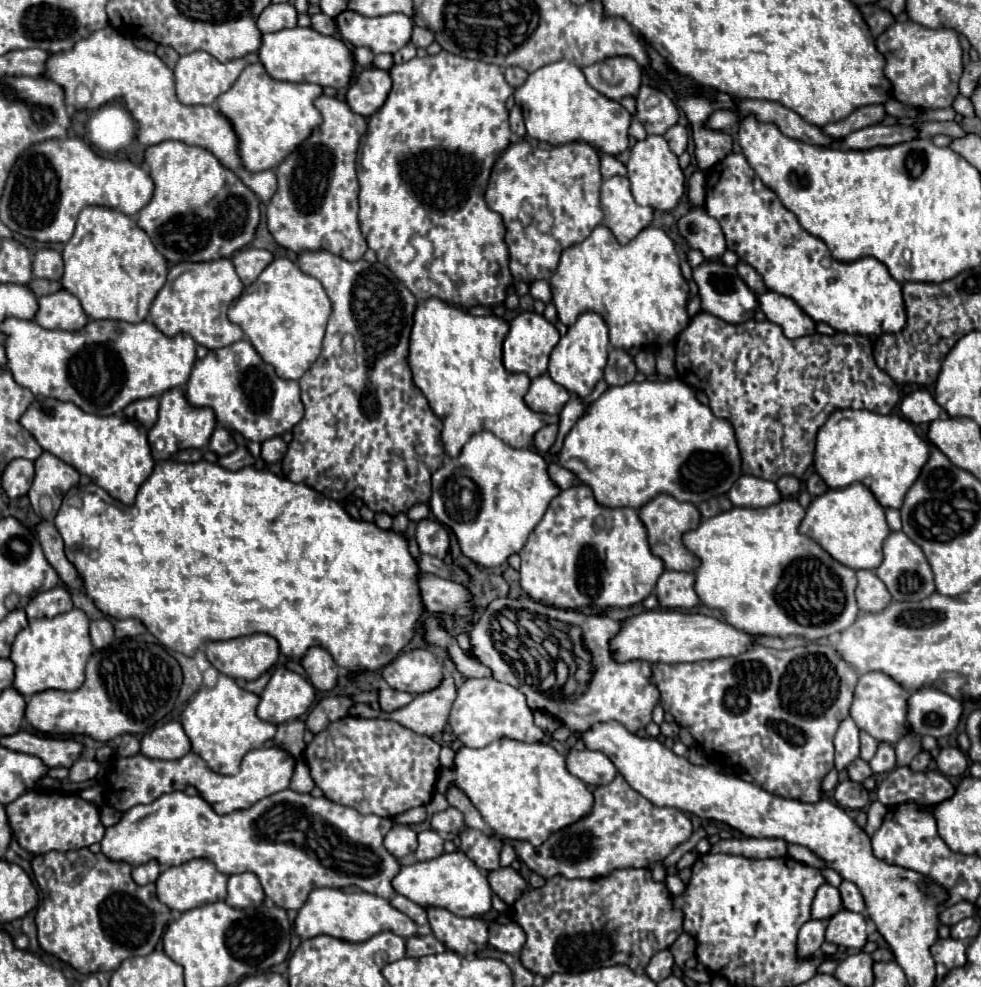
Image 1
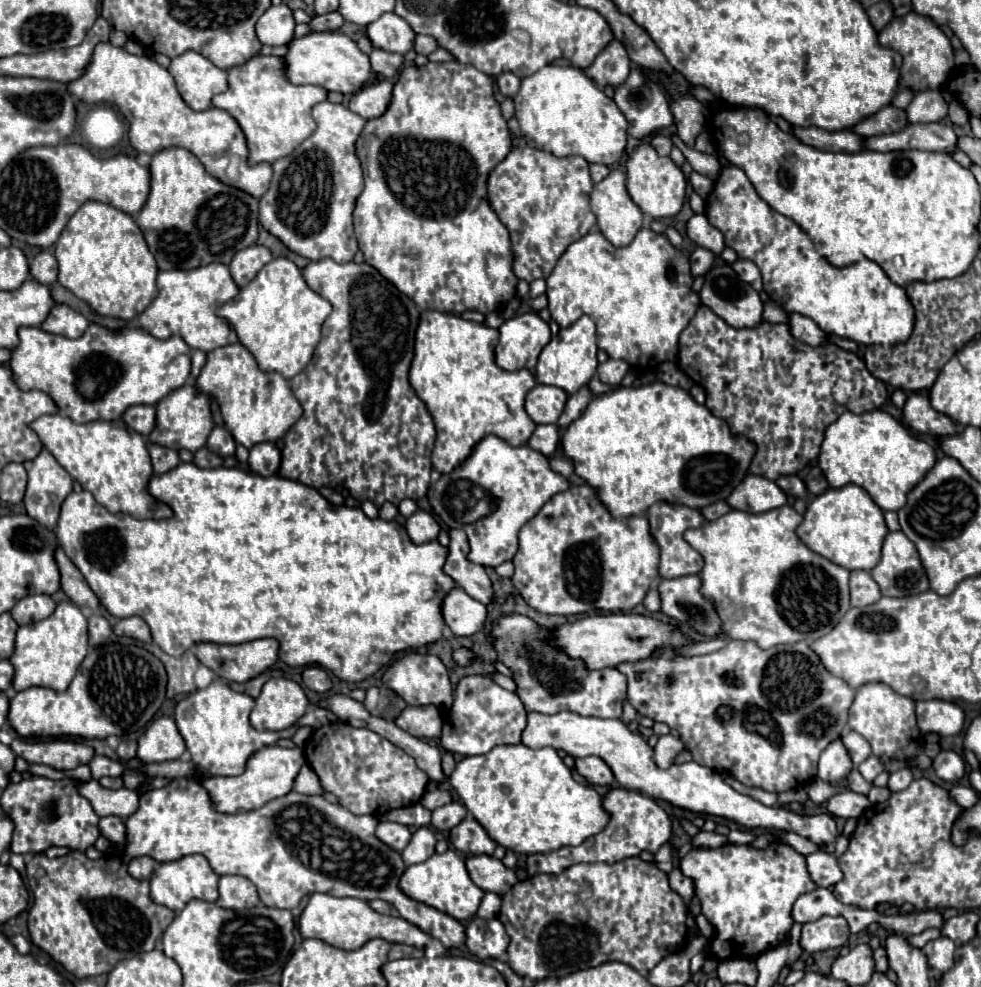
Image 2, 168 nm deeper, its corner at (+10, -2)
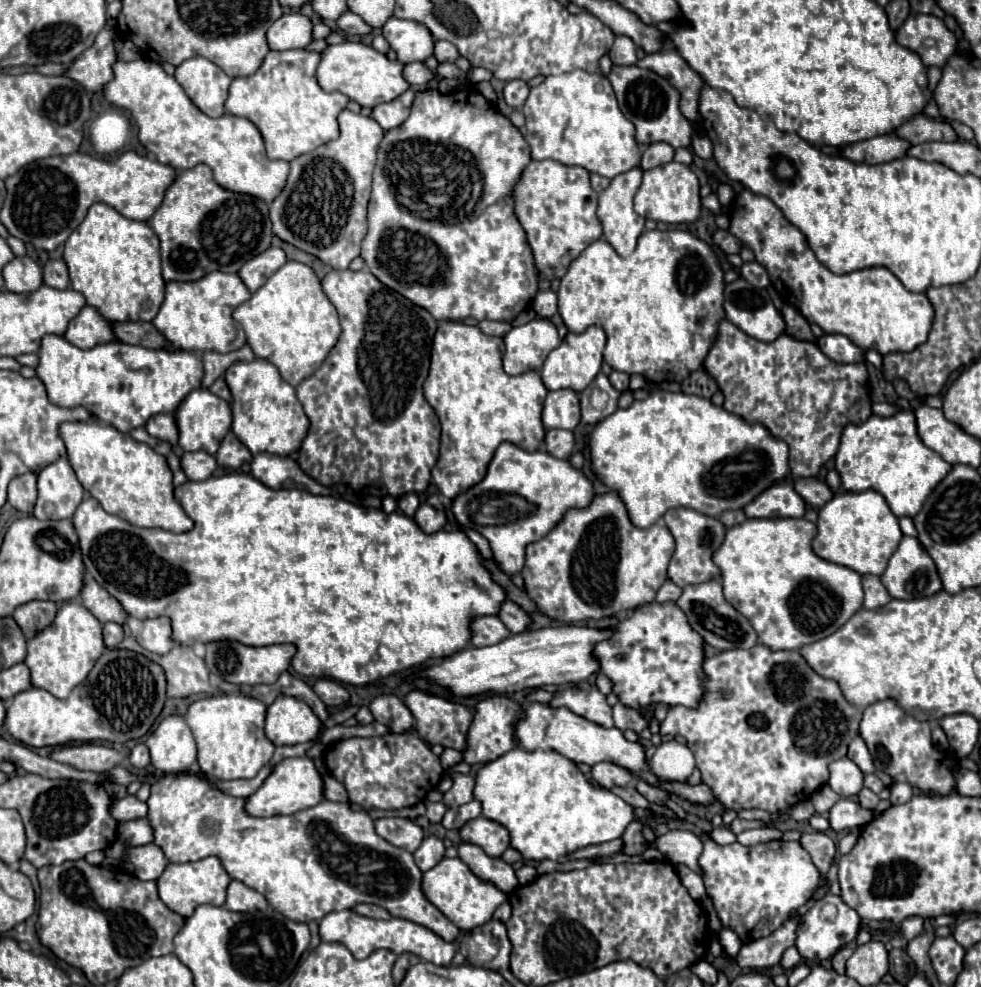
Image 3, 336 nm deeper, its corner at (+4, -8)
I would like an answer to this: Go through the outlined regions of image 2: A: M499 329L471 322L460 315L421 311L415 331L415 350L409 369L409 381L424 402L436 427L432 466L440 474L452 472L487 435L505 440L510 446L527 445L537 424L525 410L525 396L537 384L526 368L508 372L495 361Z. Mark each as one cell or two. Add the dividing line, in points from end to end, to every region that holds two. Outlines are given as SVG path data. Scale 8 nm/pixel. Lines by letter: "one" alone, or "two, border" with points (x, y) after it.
A: one

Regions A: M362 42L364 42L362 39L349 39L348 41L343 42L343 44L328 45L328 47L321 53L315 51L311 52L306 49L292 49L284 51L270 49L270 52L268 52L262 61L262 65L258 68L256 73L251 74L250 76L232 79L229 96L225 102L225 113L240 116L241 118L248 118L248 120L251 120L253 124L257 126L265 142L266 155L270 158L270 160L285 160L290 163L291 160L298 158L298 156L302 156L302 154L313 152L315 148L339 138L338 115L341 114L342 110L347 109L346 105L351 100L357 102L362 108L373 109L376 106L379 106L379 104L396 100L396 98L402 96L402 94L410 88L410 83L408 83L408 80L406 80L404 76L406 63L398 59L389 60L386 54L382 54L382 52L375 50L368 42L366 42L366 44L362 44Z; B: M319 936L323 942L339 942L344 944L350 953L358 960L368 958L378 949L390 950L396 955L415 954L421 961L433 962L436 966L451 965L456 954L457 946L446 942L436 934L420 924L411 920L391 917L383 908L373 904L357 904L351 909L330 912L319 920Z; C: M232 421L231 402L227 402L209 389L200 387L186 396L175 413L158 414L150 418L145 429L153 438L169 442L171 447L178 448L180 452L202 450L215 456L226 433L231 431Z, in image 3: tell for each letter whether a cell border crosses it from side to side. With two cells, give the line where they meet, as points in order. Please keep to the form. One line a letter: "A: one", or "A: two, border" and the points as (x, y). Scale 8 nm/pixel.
A: two, border (321, 53), (315, 74), (317, 83), (326, 91), (339, 91), (343, 93), (350, 100)
B: two, border (350, 910), (360, 915), (379, 919), (390, 917)
C: two, border (175, 413), (177, 430), (178, 447)

